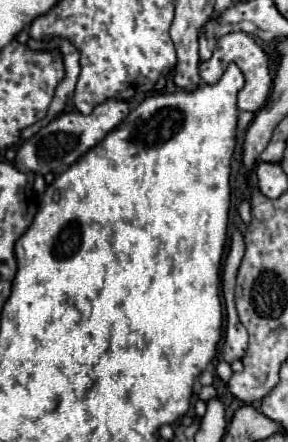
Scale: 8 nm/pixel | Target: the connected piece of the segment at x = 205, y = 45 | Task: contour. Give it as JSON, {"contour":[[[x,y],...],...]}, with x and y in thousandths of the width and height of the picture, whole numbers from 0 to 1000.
{"contour":[[[698,61],[691,70],[691,124],[694,138],[715,138],[726,129],[733,129],[736,118],[743,113],[747,90],[719,90],[719,86],[705,86],[712,81],[708,61]]]}

